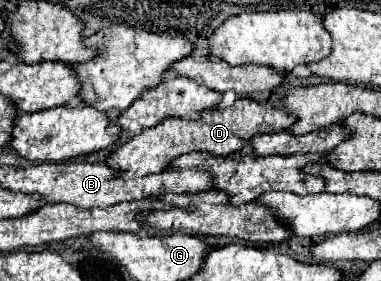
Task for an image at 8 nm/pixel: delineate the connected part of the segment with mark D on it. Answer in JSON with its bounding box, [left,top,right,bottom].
[106,98,294,178]

